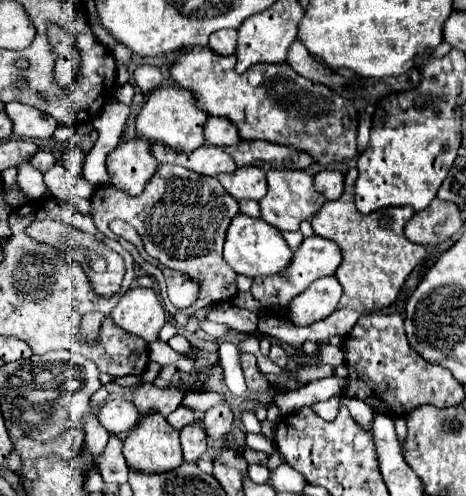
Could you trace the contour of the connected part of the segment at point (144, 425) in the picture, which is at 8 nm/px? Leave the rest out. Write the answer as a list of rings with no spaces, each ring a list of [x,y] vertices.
[[[148,414],[140,420],[140,424],[128,432],[126,440],[124,440],[124,458],[128,468],[136,470],[136,472],[168,472],[172,468],[178,468],[182,464],[182,448],[180,448],[180,438],[178,438],[178,430],[174,430],[164,416],[160,414]]]

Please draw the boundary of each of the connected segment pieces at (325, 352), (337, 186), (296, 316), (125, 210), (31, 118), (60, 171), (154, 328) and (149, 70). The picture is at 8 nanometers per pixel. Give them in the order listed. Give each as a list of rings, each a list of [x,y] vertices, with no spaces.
[[[332,344],[320,346],[318,356],[322,358],[324,364],[332,364],[332,366],[340,366],[340,364],[344,364],[344,350],[342,350],[340,346],[332,346]]]
[[[322,170],[314,176],[314,188],[328,200],[338,200],[344,190],[344,174],[340,170]]]
[[[326,276],[312,282],[300,296],[292,298],[288,304],[288,318],[296,326],[308,326],[312,322],[330,316],[342,296],[342,286],[336,276]]]
[[[160,164],[158,172],[140,196],[128,196],[112,184],[106,184],[94,190],[90,202],[90,216],[104,236],[116,238],[110,232],[108,224],[112,220],[124,220],[132,224],[136,232],[144,238],[144,248],[152,258],[156,258],[162,266],[176,270],[188,276],[190,280],[198,280],[202,284],[198,300],[194,300],[190,308],[172,312],[192,316],[196,310],[226,302],[238,292],[236,272],[222,258],[224,236],[232,218],[238,214],[238,202],[232,196],[228,196],[228,192],[224,192],[216,178],[196,174],[182,166]]]
[[[8,102],[6,114],[14,122],[14,134],[24,138],[52,138],[58,126],[52,116],[44,116],[44,112],[22,102]]]
[[[60,164],[52,166],[52,168],[46,172],[44,182],[46,182],[48,190],[50,190],[54,196],[62,196],[62,194],[60,194],[60,192],[62,192],[62,178],[64,178],[64,168],[62,168]]]
[[[130,288],[112,310],[112,320],[150,344],[158,340],[158,332],[166,322],[166,312],[152,288]]]
[[[142,64],[134,70],[134,80],[136,80],[136,86],[142,90],[142,92],[150,92],[154,88],[158,88],[162,84],[162,74],[156,66],[148,66],[148,64]]]

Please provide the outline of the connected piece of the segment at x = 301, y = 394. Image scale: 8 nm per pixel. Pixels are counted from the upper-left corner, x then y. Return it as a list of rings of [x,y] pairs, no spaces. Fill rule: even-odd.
[[[330,376],[330,378],[314,380],[314,382],[308,382],[304,386],[296,388],[296,390],[290,390],[288,396],[284,394],[278,408],[280,408],[282,414],[294,414],[302,406],[310,406],[314,402],[328,400],[336,394],[342,394],[342,390],[344,390],[344,378]]]

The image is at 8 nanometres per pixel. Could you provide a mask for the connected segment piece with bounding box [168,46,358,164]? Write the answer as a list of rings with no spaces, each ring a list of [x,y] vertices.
[[[206,46],[206,48],[184,48],[184,52],[178,52],[178,58],[168,70],[170,76],[176,80],[176,84],[184,86],[194,94],[196,106],[200,106],[210,116],[222,116],[232,120],[232,124],[238,128],[240,138],[244,140],[268,140],[268,142],[292,146],[296,150],[308,152],[318,164],[342,162],[346,158],[358,156],[356,150],[358,116],[356,112],[350,112],[346,108],[346,100],[338,96],[334,90],[330,90],[324,84],[316,84],[312,80],[302,78],[284,62],[254,64],[244,74],[236,74],[234,64],[236,64],[236,56],[220,56]]]

